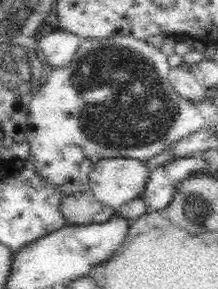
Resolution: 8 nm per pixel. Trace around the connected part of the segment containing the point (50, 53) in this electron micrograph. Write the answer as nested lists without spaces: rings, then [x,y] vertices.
[[[52,30],[37,41],[39,49],[44,52],[47,62],[58,68],[70,63],[78,51],[81,38],[64,30]]]

